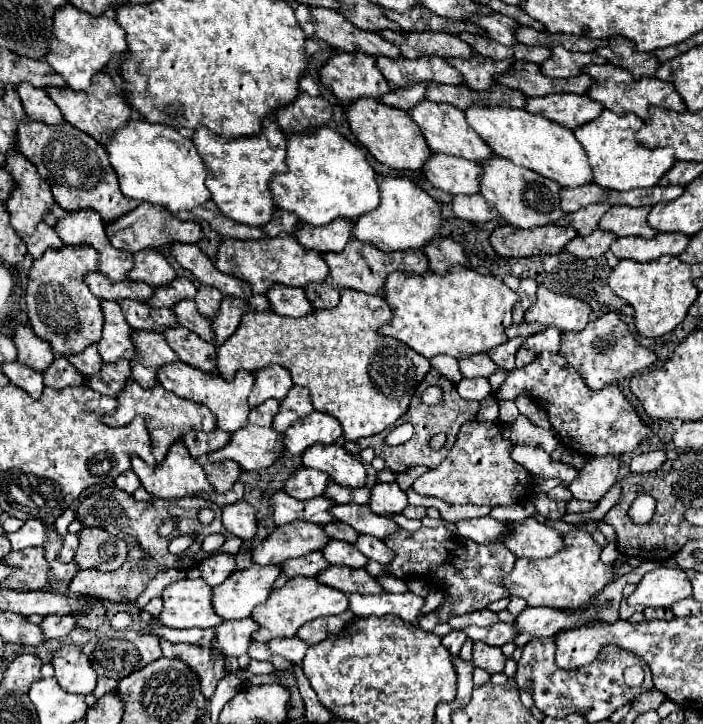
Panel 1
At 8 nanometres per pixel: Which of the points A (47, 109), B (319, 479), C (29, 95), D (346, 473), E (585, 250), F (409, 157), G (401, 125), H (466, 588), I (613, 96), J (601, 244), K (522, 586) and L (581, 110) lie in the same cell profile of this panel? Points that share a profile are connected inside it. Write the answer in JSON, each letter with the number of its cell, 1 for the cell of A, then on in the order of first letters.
{"A":1,"B":2,"C":1,"D":3,"E":4,"F":5,"G":5,"H":6,"I":7,"J":4,"K":8,"L":9}

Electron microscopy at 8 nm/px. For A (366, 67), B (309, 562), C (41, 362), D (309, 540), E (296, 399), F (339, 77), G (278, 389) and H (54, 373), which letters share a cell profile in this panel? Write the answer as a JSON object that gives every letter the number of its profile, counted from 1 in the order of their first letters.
{"A":1,"B":2,"C":3,"D":4,"E":5,"F":1,"G":6,"H":7}

